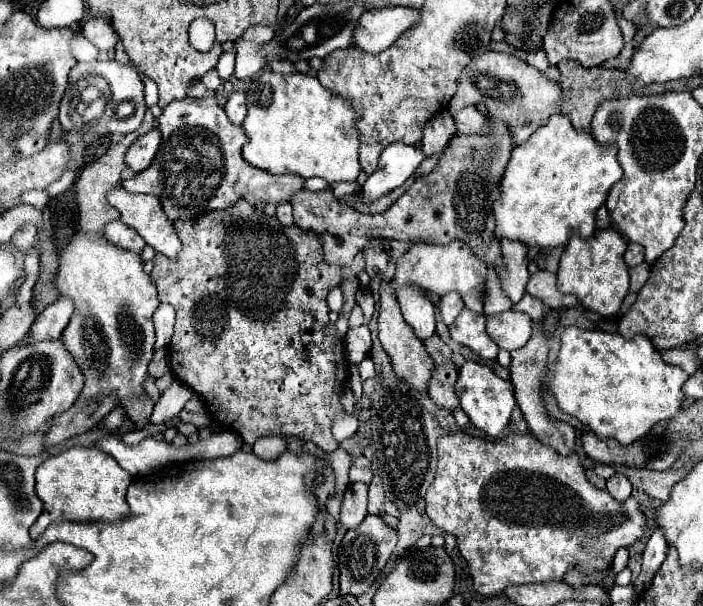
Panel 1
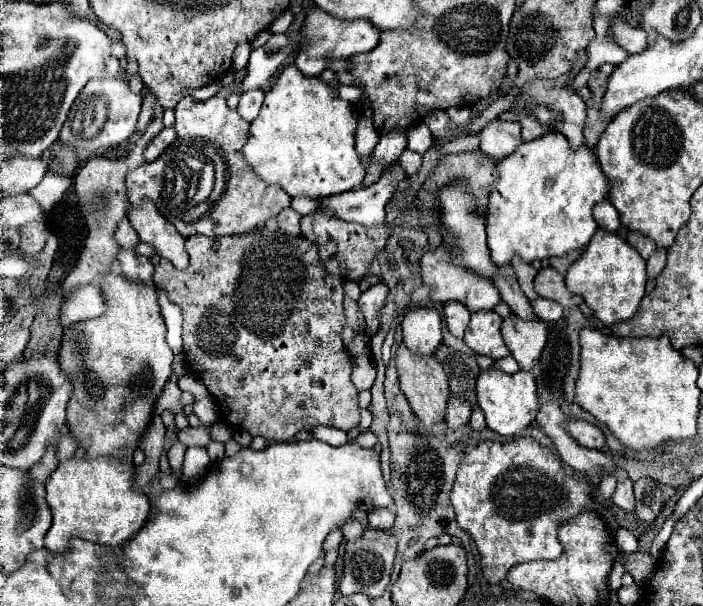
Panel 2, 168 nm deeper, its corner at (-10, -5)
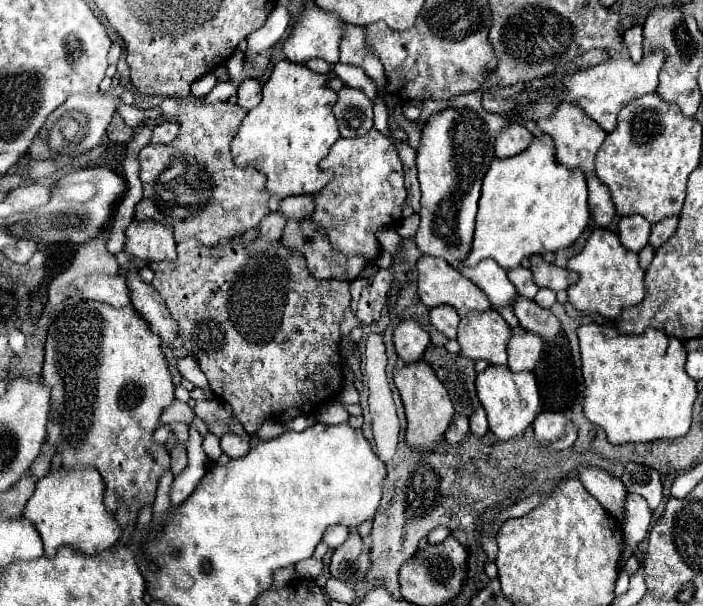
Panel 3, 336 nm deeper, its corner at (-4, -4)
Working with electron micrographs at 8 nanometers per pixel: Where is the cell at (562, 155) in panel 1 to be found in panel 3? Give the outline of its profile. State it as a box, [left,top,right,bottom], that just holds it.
[464,135,590,271]

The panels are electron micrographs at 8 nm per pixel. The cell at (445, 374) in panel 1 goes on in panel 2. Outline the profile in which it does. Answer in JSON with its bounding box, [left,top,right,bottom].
[446,394,472,428]

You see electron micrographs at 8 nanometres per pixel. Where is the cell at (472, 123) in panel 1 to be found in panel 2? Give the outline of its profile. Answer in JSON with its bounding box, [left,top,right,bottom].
[480,120,520,160]

